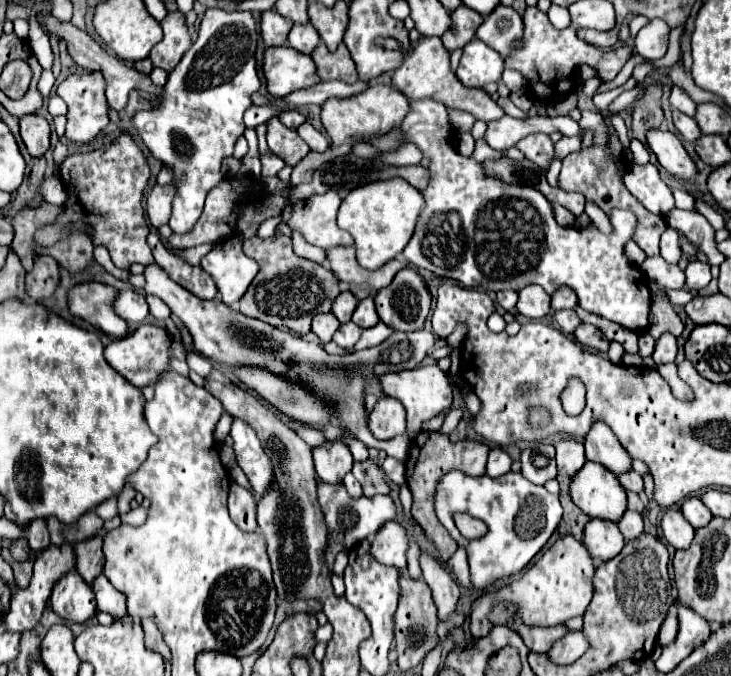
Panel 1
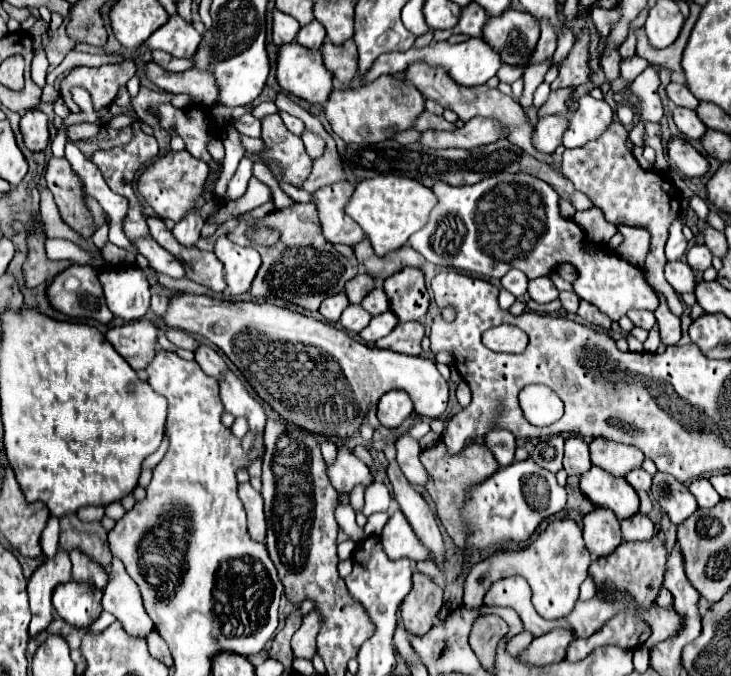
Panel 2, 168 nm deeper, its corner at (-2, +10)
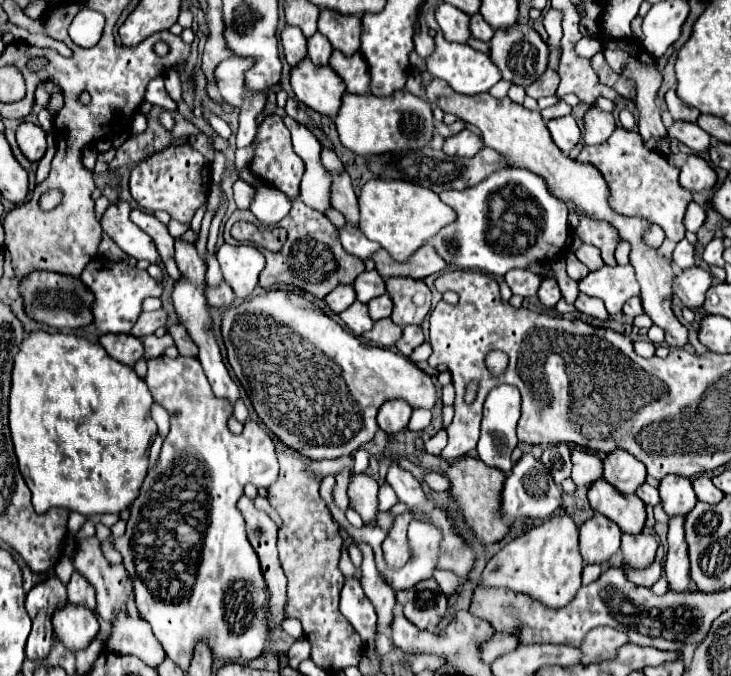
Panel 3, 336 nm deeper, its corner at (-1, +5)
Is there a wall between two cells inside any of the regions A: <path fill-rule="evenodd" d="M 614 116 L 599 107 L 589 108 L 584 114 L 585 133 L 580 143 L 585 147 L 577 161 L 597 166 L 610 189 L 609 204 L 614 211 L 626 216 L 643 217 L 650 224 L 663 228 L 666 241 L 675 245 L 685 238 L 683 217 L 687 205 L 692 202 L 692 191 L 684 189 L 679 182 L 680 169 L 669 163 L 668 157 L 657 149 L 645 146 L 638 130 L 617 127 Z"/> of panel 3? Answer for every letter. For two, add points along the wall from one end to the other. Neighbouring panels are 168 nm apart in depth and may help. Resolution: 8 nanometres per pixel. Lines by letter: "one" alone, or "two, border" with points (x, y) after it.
A: two, border (617, 127), (604, 142), (585, 146)

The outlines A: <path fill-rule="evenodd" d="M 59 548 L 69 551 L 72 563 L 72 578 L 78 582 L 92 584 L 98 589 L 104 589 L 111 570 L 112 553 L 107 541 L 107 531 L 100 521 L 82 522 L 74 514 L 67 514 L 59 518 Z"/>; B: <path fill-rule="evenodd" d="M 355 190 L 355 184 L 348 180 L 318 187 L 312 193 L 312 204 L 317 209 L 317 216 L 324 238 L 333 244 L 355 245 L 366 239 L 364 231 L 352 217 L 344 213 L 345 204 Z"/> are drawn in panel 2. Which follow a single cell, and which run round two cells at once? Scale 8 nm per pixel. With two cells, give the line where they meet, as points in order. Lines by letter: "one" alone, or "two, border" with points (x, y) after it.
A: two, border (69, 551), (74, 547), (84, 551), (95, 559), (107, 573)
B: one

